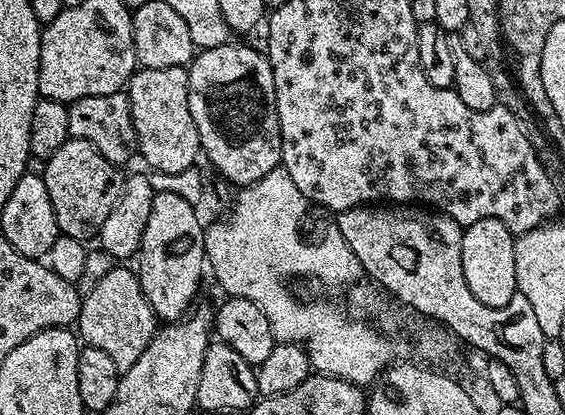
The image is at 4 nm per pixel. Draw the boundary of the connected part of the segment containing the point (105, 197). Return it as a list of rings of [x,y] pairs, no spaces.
[[[71,138],[46,161],[42,177],[44,186],[48,186],[48,198],[52,198],[52,210],[56,210],[59,233],[90,242],[104,226],[104,218],[112,214],[116,198],[120,198],[124,172],[119,165],[108,162],[108,158],[88,142]]]

